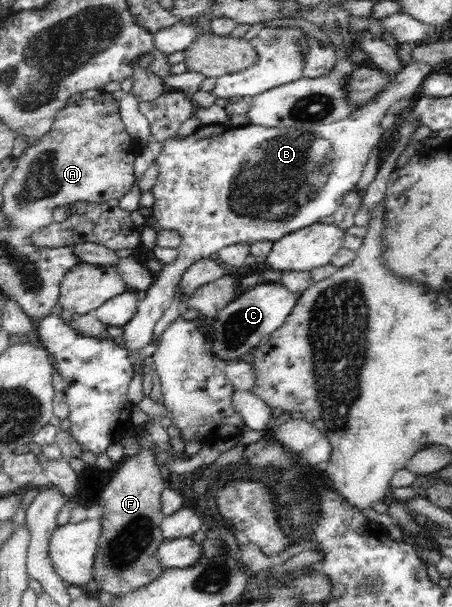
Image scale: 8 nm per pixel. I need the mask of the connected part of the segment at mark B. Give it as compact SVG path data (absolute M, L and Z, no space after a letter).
M411 60L369 102L355 107L346 117L331 124L306 123L291 128L267 128L251 124L239 128L227 124L209 124L189 136L163 139L162 150L156 159L158 174L150 190L155 198L151 220L157 220L163 229L177 231L181 235L181 242L176 248L176 259L157 272L145 298L139 301L133 318L122 326L122 339L128 352L139 352L153 340L153 327L169 308L175 287L191 263L203 257L214 257L222 248L234 244L279 240L333 214L343 194L356 189L369 153L378 146L383 134L381 120L387 116L391 105L402 98L410 99L433 72L433 67L431 62Z

